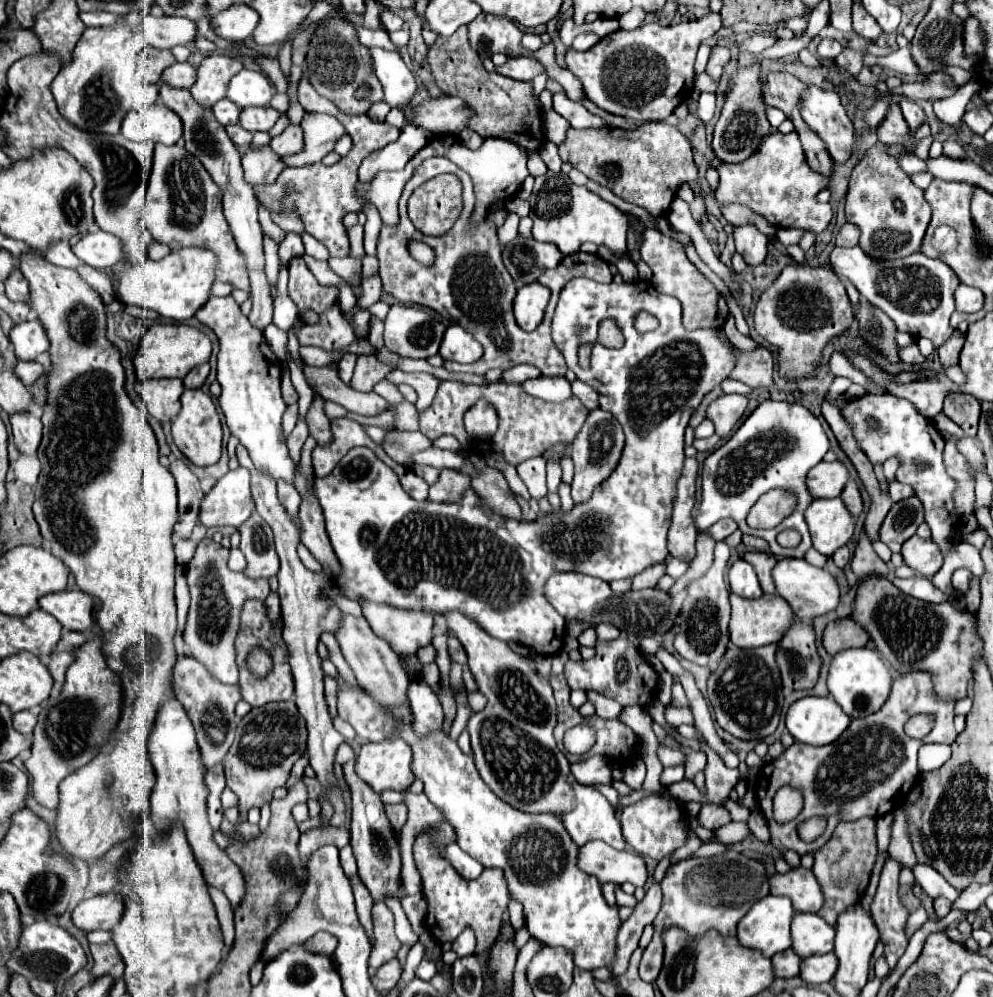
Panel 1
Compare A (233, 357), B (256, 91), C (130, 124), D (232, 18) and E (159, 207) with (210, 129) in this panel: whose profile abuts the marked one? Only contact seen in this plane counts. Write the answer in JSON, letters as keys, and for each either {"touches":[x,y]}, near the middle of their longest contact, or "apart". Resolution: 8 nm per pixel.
{"A":{"touches":[252,325]},"B":"apart","C":{"touches":[176,114]},"D":"apart","E":{"touches":[223,213]}}

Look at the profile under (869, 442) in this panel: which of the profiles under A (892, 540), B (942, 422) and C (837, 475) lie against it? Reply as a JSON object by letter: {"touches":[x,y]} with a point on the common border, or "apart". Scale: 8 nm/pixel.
{"A":{"touches":[922,505]},"B":{"touches":[936,428]},"C":"apart"}

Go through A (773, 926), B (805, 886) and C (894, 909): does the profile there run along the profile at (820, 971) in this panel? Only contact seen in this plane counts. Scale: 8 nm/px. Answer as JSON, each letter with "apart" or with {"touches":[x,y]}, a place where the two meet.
{"A":"apart","B":"apart","C":"apart"}

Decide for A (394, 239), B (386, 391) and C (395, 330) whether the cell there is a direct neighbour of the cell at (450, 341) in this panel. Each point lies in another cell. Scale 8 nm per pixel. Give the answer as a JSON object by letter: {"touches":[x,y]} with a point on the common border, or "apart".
{"A":{"touches":[474,338]},"B":"apart","C":{"touches":[442,338]}}

